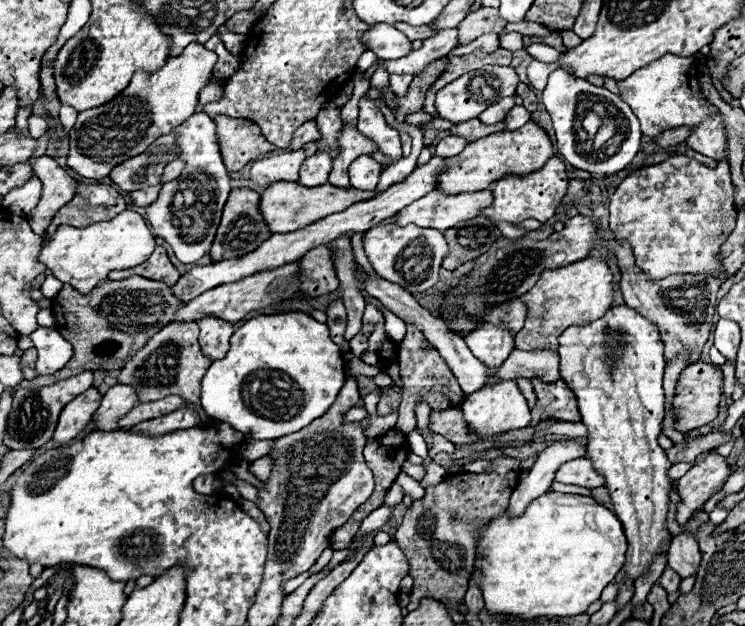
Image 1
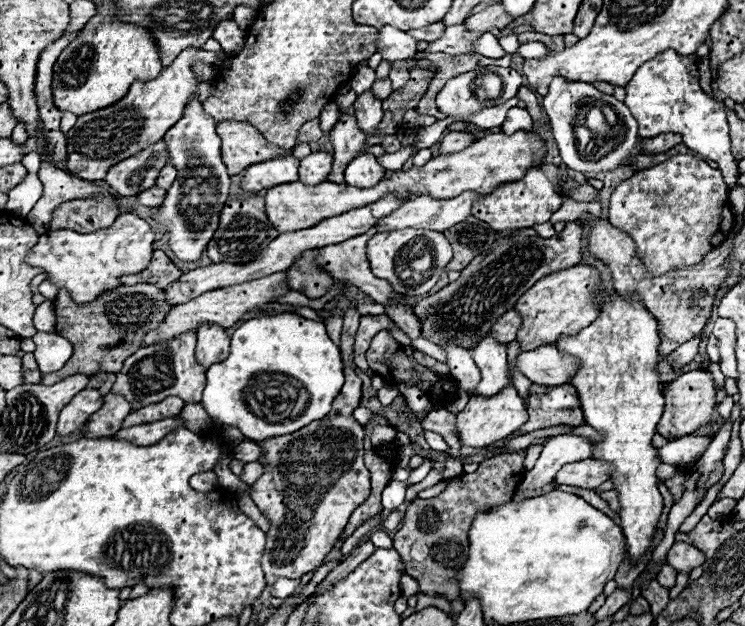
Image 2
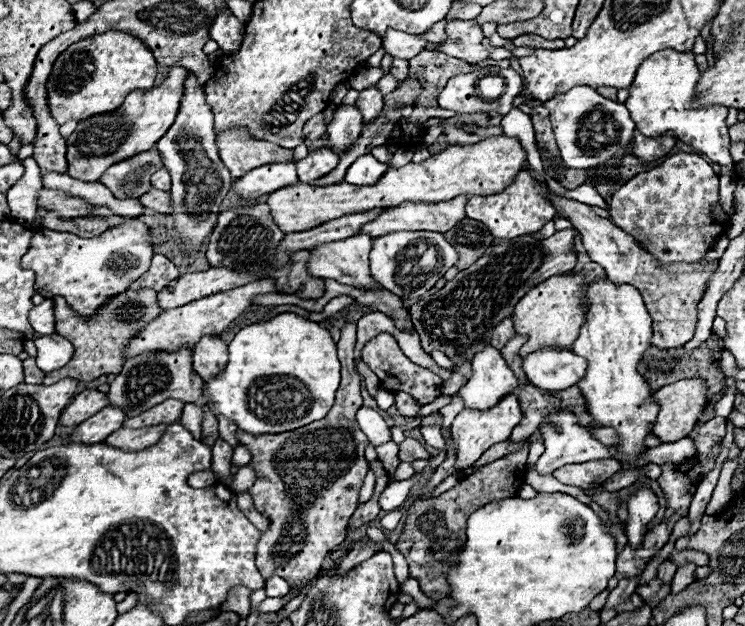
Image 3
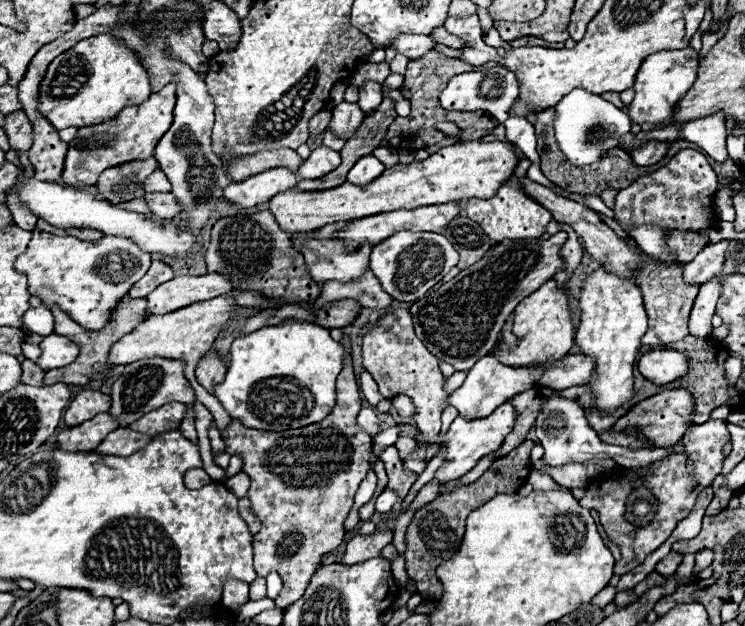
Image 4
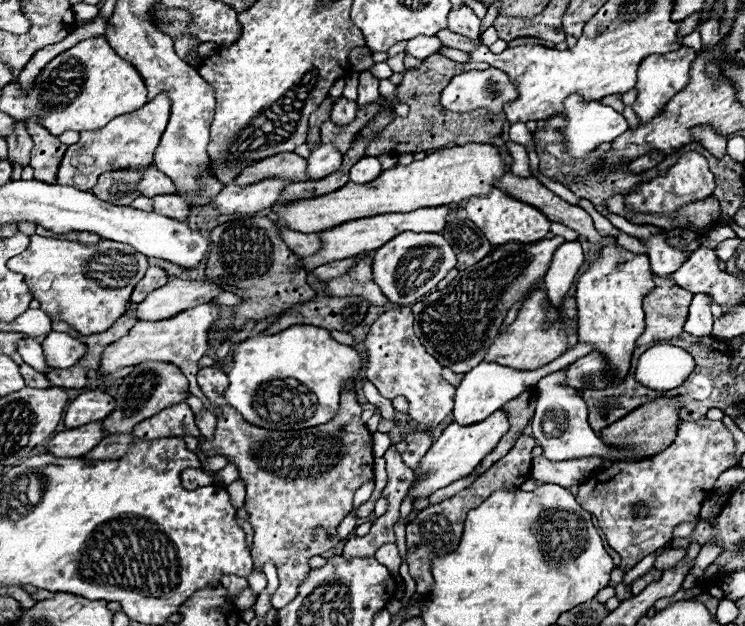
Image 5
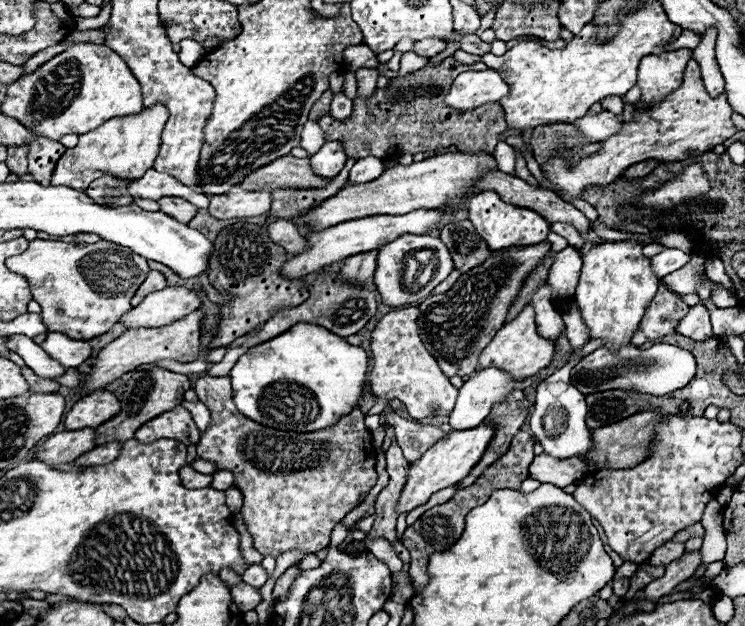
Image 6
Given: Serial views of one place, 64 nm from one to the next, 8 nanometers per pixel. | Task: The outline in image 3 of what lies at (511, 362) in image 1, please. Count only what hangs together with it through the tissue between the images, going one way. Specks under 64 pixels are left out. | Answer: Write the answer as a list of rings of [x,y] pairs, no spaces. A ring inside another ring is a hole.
[[[546,348],[534,354],[528,354],[522,360],[522,368],[530,384],[540,386],[542,390],[564,390],[578,384],[588,368],[586,358],[576,356],[570,350]]]

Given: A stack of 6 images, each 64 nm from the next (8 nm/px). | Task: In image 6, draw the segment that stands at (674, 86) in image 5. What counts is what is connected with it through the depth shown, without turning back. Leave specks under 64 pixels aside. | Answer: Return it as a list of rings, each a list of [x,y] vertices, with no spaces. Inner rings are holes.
[[[682,48],[676,52],[648,54],[638,66],[638,86],[642,88],[644,108],[666,98],[670,90],[676,90],[682,82],[682,72],[686,62],[692,58],[692,50]]]

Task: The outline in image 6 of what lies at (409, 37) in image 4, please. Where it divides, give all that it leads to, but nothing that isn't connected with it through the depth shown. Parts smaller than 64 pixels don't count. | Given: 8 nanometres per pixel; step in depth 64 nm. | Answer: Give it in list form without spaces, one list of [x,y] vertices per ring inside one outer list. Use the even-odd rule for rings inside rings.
[[[424,38],[424,40],[418,40],[414,44],[414,52],[418,56],[426,56],[426,58],[432,58],[432,56],[444,52],[446,48],[448,48],[448,42],[438,40],[438,38]]]

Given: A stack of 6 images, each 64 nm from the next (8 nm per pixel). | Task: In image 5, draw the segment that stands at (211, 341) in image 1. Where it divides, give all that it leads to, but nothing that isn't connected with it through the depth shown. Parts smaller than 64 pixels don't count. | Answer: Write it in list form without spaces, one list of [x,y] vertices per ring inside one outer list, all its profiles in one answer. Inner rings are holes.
[[[216,366],[204,368],[198,372],[198,386],[208,398],[210,404],[218,406],[220,412],[216,416],[216,430],[212,440],[202,442],[202,452],[206,456],[224,456],[230,464],[236,464],[240,478],[246,482],[246,512],[248,522],[254,528],[254,550],[252,560],[254,568],[262,570],[264,562],[274,562],[278,568],[280,586],[272,594],[272,606],[280,608],[292,602],[298,592],[298,584],[308,576],[310,566],[308,560],[312,556],[318,556],[322,552],[332,550],[338,544],[336,538],[336,526],[352,512],[354,492],[374,480],[374,456],[372,456],[372,434],[362,424],[362,408],[356,402],[356,392],[348,390],[342,392],[342,402],[336,418],[332,418],[324,426],[308,428],[308,430],[266,430],[260,426],[252,426],[246,422],[224,398],[224,392],[228,388],[228,376],[218,370]]]

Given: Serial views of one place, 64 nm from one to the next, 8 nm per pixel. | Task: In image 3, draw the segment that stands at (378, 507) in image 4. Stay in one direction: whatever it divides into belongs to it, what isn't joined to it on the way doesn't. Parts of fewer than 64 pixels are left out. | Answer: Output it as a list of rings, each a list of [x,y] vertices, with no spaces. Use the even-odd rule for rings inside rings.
[[[421,471],[409,479],[389,483],[379,497],[380,508],[389,512],[401,506],[411,488],[422,480],[423,474],[424,472]]]

